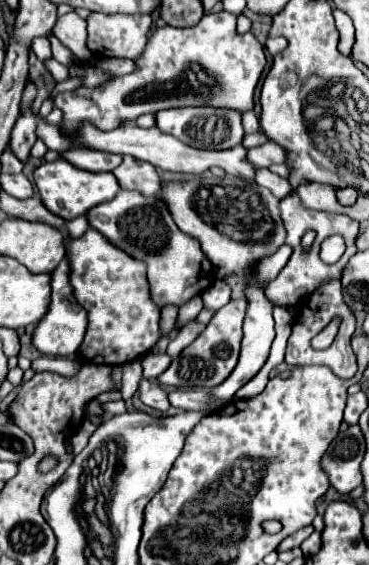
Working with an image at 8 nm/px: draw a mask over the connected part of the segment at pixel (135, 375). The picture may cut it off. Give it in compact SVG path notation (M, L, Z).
M144 356L123 365L122 388L120 390L123 400L132 398L138 390L139 382L143 377L142 359L144 359Z

